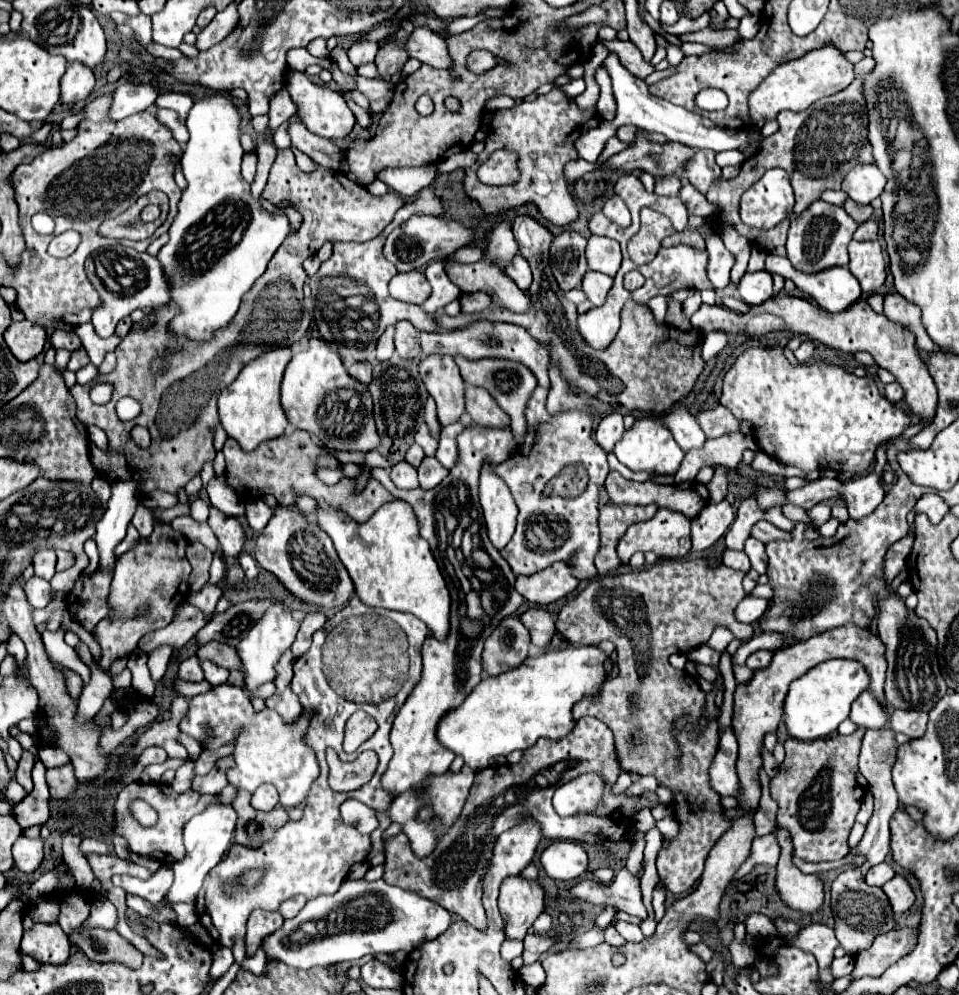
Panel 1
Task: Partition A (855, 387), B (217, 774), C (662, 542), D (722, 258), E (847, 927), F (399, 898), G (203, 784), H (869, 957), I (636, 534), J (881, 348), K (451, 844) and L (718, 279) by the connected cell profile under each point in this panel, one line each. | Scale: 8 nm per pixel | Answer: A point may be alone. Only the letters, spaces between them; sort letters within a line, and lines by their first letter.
A
B G
C I
D L
E
F
H
J
K

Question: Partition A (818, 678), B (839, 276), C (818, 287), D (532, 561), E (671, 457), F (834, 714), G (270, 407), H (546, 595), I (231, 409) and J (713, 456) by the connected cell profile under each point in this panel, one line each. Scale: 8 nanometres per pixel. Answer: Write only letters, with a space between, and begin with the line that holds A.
A F
B C
D
E
G I
H
J

